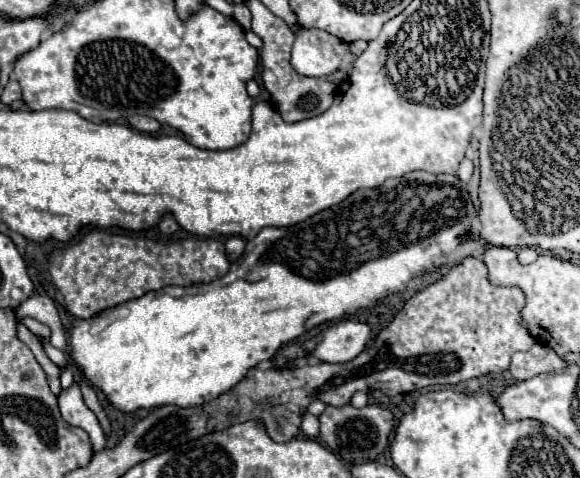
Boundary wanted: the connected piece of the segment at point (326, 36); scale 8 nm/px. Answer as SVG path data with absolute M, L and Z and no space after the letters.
M302 29L292 47L292 67L306 77L330 77L340 69L348 43L322 29Z

